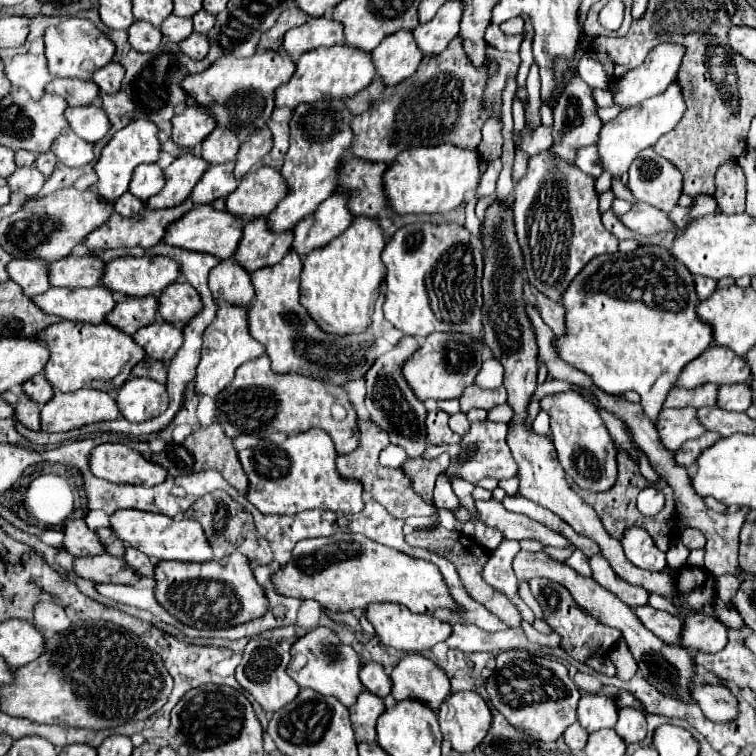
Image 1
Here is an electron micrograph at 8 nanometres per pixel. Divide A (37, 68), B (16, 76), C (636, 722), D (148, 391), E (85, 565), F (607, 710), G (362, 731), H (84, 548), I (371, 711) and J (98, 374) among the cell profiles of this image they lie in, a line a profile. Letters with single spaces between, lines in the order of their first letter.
A B
C
D
E
F
G I
H
J

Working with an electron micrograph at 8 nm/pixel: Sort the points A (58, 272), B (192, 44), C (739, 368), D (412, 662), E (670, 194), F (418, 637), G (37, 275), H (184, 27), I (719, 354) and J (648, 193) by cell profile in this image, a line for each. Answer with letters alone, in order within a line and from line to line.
A
B
C I
D
E J
F
G
H

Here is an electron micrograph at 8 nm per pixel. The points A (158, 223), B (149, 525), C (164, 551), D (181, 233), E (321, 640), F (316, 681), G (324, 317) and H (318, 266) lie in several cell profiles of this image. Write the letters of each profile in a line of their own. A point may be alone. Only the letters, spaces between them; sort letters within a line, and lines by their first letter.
A
B C
D
E F
G H

